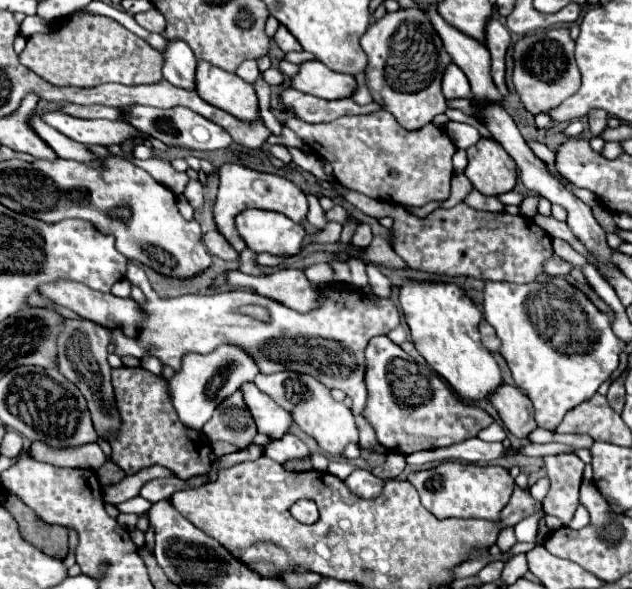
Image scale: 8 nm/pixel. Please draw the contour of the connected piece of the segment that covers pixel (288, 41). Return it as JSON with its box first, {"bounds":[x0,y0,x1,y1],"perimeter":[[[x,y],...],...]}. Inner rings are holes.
{"bounds":[275,24,301,52],"perimeter":[[[279,24],[279,28],[277,28],[277,32],[275,32],[275,42],[277,42],[277,46],[283,50],[283,52],[291,52],[291,50],[301,50],[301,44],[297,44],[297,40],[295,40],[295,36],[293,34],[289,34],[287,32],[287,28],[283,26],[283,24]]]}

